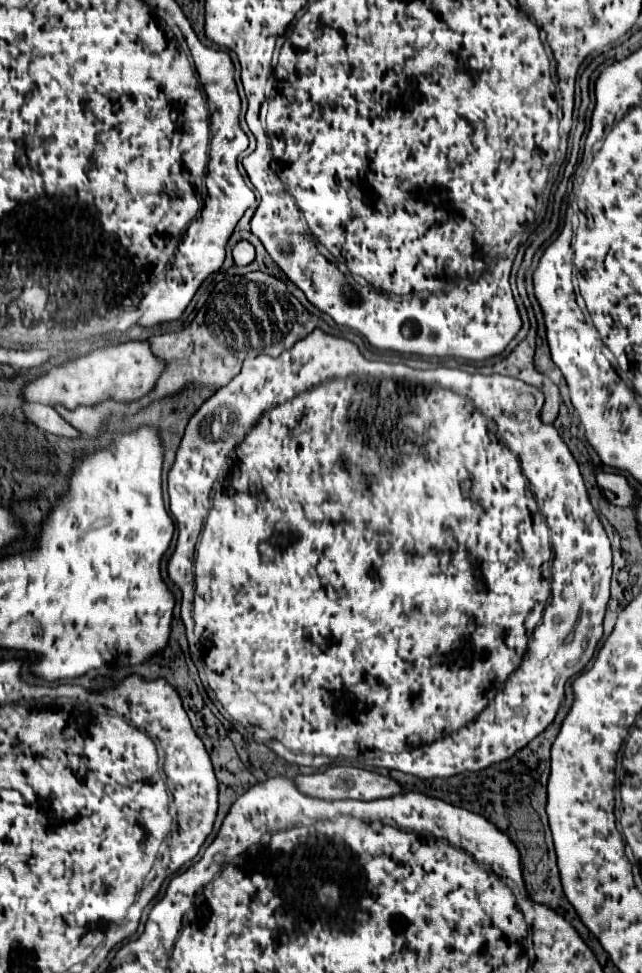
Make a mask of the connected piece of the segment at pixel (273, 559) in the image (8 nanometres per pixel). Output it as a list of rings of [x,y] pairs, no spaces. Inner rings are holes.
[[[313,329],[303,341],[297,341],[289,351],[283,351],[277,359],[269,357],[269,355],[257,355],[253,359],[245,359],[243,361],[243,369],[239,375],[235,375],[229,385],[225,387],[219,387],[195,413],[193,417],[189,419],[187,427],[185,427],[185,435],[179,443],[179,449],[177,449],[177,455],[175,455],[175,463],[169,471],[169,497],[171,497],[171,513],[177,521],[177,529],[179,529],[179,537],[177,537],[177,545],[175,545],[175,551],[173,555],[169,557],[169,563],[167,563],[167,575],[169,579],[179,585],[181,593],[183,593],[183,599],[181,599],[181,621],[187,629],[187,639],[189,641],[195,641],[193,639],[193,627],[195,626],[195,635],[199,637],[199,645],[203,649],[203,663],[205,663],[205,673],[207,673],[207,683],[209,687],[215,691],[219,703],[225,707],[225,711],[237,721],[241,723],[257,743],[263,743],[279,755],[282,759],[287,761],[289,764],[296,765],[309,765],[307,763],[327,763],[331,765],[331,759],[337,759],[339,757],[348,759],[357,759],[361,763],[369,763],[371,759],[375,757],[383,757],[383,753],[397,753],[397,755],[385,755],[385,759],[381,759],[381,767],[385,769],[397,769],[397,771],[403,771],[403,773],[411,773],[411,775],[417,775],[421,779],[433,779],[433,777],[453,777],[453,775],[459,775],[463,771],[481,771],[493,763],[501,763],[505,759],[509,759],[513,753],[517,753],[519,749],[523,749],[533,737],[537,737],[557,715],[563,699],[565,699],[565,681],[577,673],[581,673],[585,669],[585,665],[591,661],[593,653],[595,653],[595,647],[597,647],[597,641],[601,639],[603,635],[603,617],[605,617],[605,607],[607,607],[607,601],[609,601],[609,581],[611,581],[611,543],[607,539],[607,533],[597,517],[597,513],[593,511],[591,507],[591,501],[589,501],[589,495],[587,495],[587,489],[585,489],[585,483],[583,483],[583,477],[581,477],[581,471],[579,471],[579,465],[577,461],[573,459],[569,447],[565,445],[565,441],[559,437],[557,429],[553,425],[545,425],[541,421],[541,407],[543,407],[543,393],[541,389],[533,387],[533,385],[527,385],[519,379],[513,379],[513,377],[503,377],[503,375],[482,375],[479,373],[473,373],[469,368],[473,367],[468,361],[469,359],[459,359],[455,357],[455,367],[443,367],[443,362],[438,364],[438,369],[431,369],[431,371],[415,371],[415,369],[409,369],[407,365],[391,365],[391,363],[379,363],[379,361],[367,361],[361,351],[357,349],[355,343],[347,341],[347,339],[341,339],[341,337],[333,337],[333,335],[327,335],[323,333],[321,329]],[[391,377],[411,377],[411,381],[407,383],[393,383]],[[329,379],[339,379],[339,389],[335,387],[321,387],[319,383],[325,383]],[[195,545],[197,545],[197,559],[195,559],[195,605],[193,605],[194,597],[194,574],[193,564],[195,557]],[[551,545],[553,545],[553,585],[549,581],[549,571],[551,571]]]

